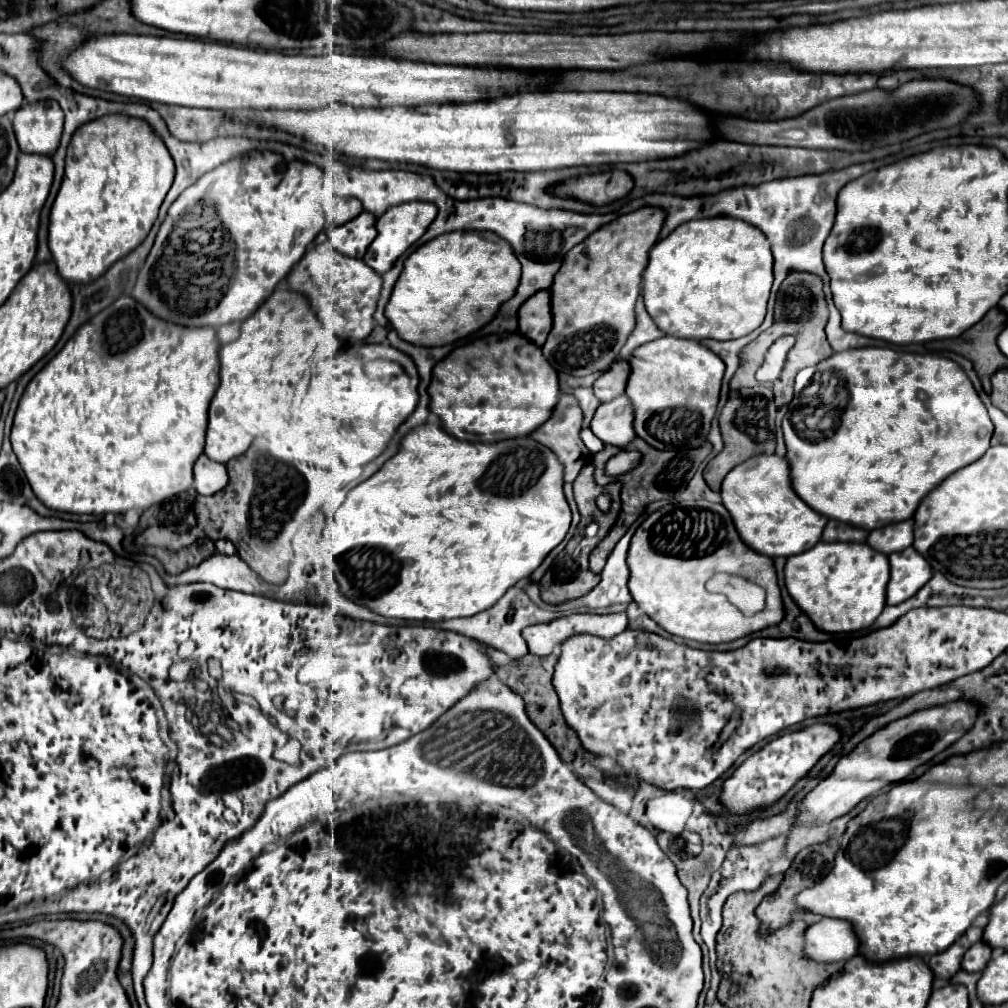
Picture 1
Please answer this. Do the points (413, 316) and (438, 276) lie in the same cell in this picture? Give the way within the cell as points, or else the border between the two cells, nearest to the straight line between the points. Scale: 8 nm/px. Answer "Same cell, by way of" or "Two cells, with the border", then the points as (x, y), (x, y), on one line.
Same cell, by way of (428, 311), (421, 294)

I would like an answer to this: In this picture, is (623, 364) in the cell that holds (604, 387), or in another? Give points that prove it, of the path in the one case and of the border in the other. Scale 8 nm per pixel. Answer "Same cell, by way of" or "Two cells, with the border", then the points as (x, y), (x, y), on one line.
Same cell, by way of (614, 376)

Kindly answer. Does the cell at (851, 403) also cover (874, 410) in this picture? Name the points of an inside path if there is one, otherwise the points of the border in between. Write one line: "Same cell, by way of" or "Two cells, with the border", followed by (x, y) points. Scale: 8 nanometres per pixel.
Same cell, by way of (863, 404)

